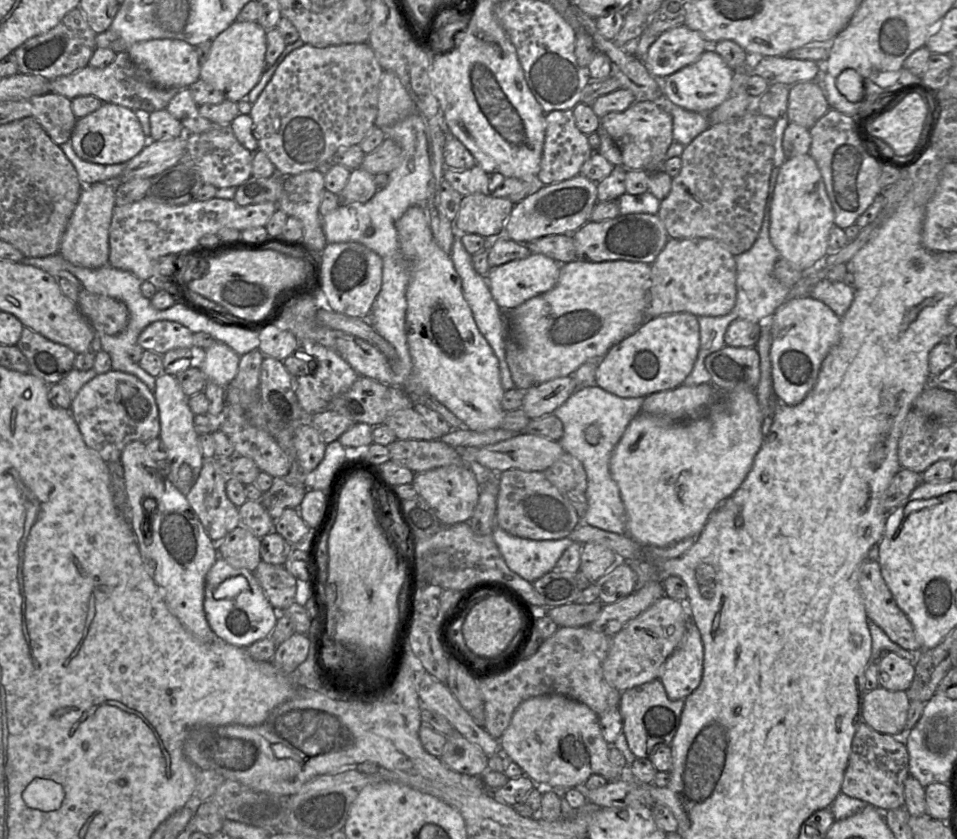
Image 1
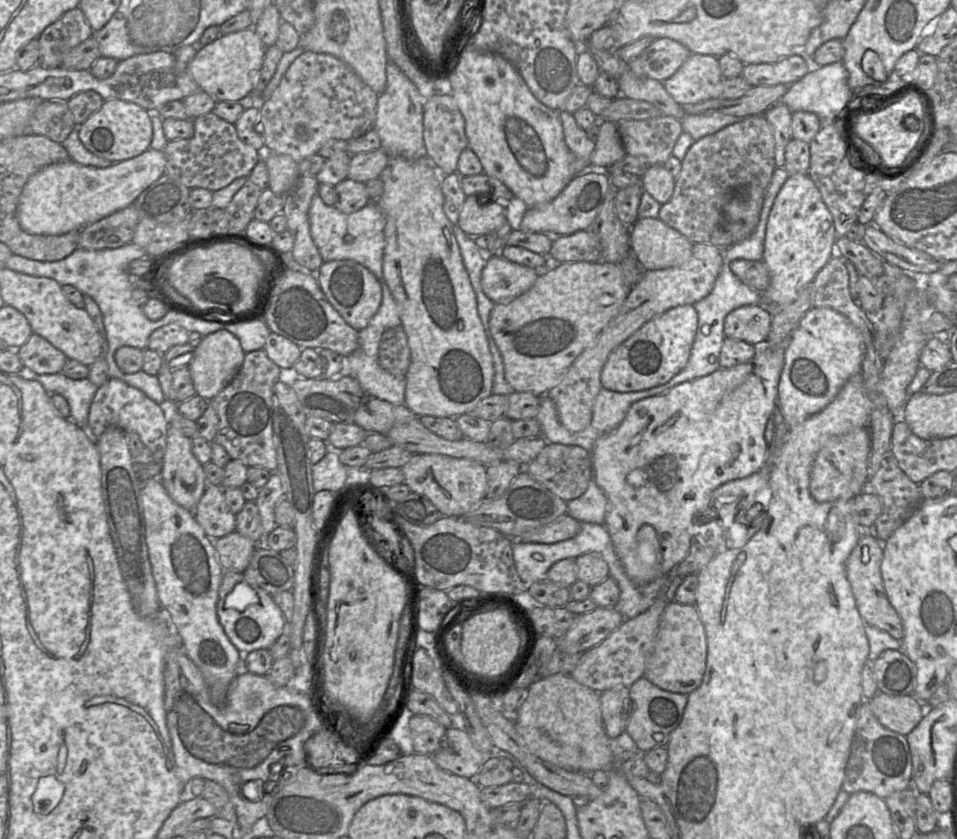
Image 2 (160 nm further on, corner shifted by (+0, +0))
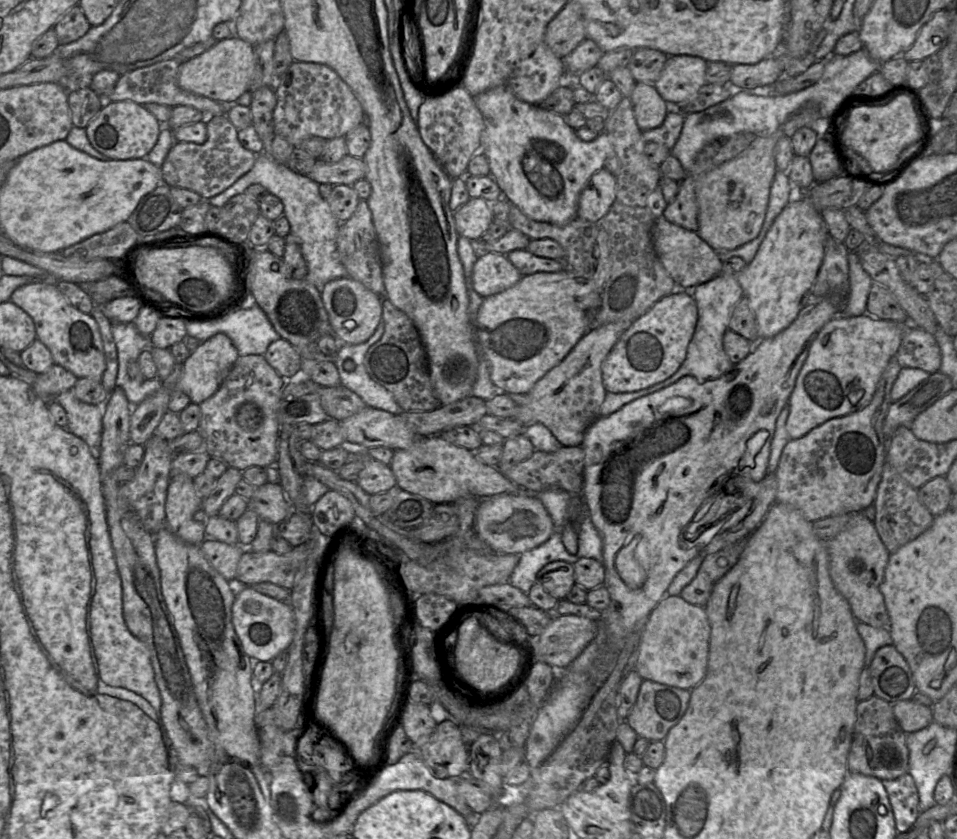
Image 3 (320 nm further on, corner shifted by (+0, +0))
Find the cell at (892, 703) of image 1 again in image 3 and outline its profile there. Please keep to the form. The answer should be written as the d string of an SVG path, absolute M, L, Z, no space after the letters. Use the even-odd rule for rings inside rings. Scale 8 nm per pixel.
M912 699L894 702L892 709L904 733L921 730L933 721L932 707L917 703Z

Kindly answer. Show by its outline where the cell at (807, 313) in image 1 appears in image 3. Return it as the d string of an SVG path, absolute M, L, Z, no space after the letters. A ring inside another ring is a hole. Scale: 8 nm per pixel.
M869 314L835 316L817 333L810 344L788 400L786 430L790 439L798 439L825 421L858 411L873 398L878 381L890 359L899 349L905 332L905 322L883 320Z

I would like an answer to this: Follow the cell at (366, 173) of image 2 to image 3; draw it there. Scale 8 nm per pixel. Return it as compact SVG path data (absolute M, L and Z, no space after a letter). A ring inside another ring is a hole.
M346 155L337 163L317 160L308 177L318 184L353 185L365 178L366 166L362 158Z

